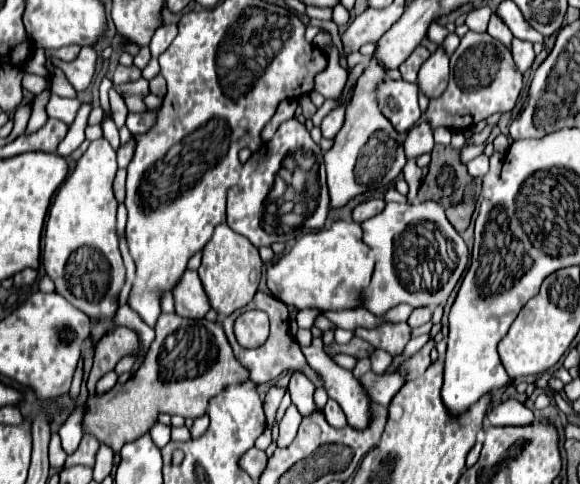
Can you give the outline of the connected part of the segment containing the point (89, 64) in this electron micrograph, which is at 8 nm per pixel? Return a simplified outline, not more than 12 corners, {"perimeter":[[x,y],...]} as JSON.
{"perimeter":[[81,47],[75,61],[55,65],[67,71],[73,89],[85,91],[93,79],[97,53]]}

